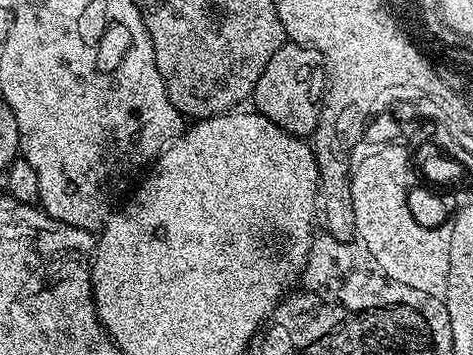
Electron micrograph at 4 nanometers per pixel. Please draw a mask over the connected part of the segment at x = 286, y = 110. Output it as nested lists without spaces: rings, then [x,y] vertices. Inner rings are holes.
[[[286,42],[279,50],[275,50],[275,54],[271,54],[271,62],[263,66],[263,74],[259,74],[259,82],[255,82],[253,87],[251,104],[284,132],[309,138],[321,113],[326,83],[324,58],[307,44]]]

